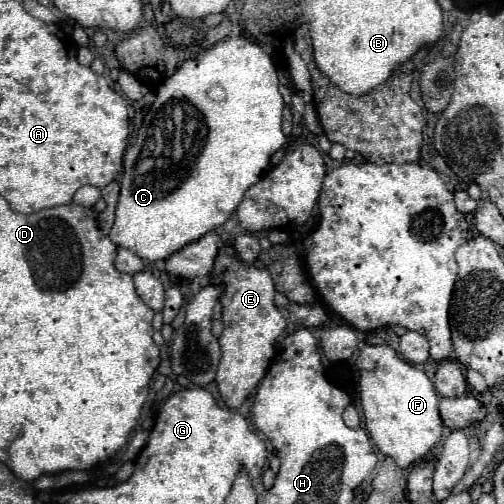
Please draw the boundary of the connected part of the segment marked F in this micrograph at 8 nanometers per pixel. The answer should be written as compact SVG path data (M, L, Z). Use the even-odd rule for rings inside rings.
M364 346L356 356L364 424L374 444L392 456L401 470L422 460L440 442L444 426L438 416L438 394L430 378L402 360L392 346Z

